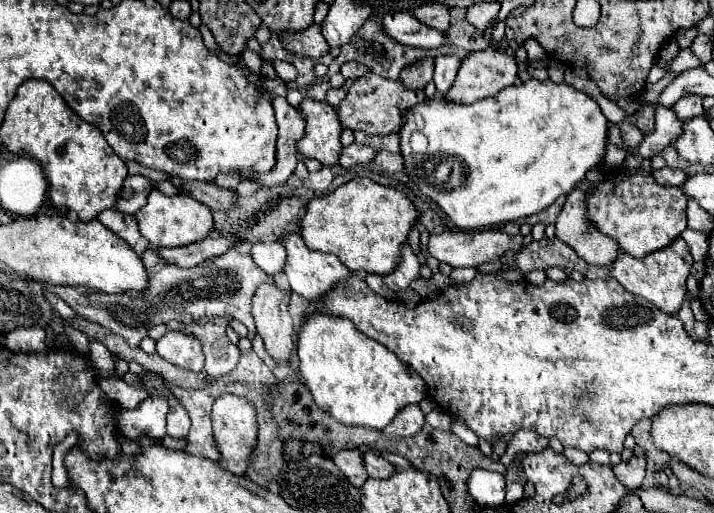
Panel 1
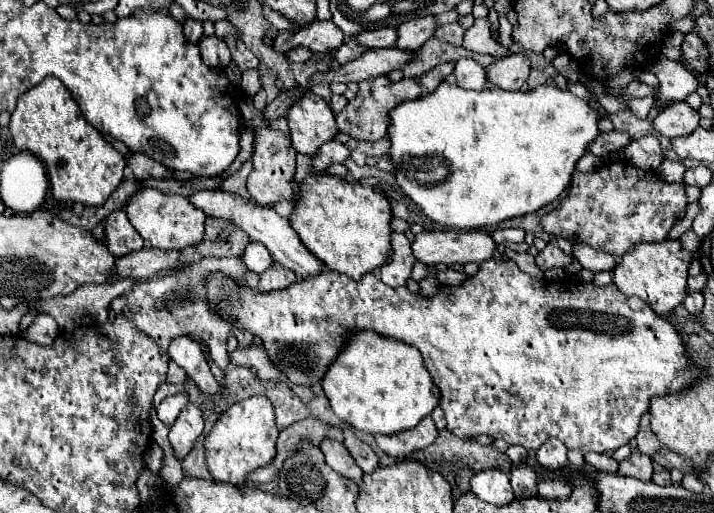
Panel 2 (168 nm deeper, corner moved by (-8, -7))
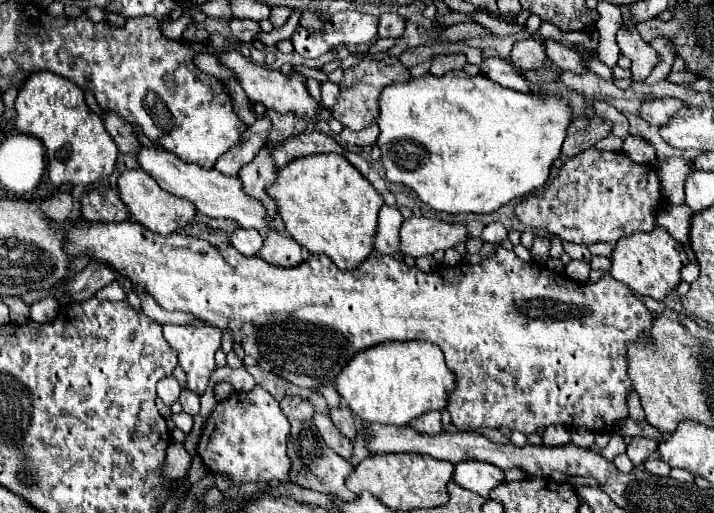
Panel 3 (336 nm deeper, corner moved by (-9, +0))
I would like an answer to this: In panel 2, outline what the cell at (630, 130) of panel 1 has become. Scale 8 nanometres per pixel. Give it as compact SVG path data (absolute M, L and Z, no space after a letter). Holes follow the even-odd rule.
M609 131L609 133L599 133L593 141L591 141L591 147L587 147L589 153L601 157L605 153L617 153L621 151L627 143L631 141L631 137L623 131Z

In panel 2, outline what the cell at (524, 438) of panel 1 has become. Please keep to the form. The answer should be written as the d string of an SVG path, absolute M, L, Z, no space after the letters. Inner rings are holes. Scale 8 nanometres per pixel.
M551 437L547 443L543 443L539 449L537 449L537 463L545 469L561 469L561 467L567 467L567 447Z

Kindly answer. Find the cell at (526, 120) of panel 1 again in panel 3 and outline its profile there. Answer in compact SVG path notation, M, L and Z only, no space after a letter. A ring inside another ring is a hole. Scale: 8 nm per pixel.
M456 70L440 78L426 74L386 86L376 122L380 128L378 146L382 150L382 164L390 182L412 188L436 212L490 214L514 198L534 194L546 184L554 160L560 158L560 148L572 120L572 106L566 98L524 94L494 84L480 74L468 76Z

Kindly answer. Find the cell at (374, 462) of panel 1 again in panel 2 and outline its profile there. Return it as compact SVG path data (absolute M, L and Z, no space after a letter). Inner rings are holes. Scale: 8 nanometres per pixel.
M345 429L343 435L345 435L345 441L343 441L343 443L345 443L345 447L349 449L349 453L353 455L355 463L357 463L365 473L375 471L375 469L379 467L379 459L377 459L377 455L375 455L375 451L373 451L365 441L357 439L357 435L353 433L353 429Z

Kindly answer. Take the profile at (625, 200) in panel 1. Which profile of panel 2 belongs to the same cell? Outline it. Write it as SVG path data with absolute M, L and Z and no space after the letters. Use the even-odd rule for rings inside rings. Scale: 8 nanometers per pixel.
M613 161L613 163L601 165L597 171L589 171L589 173L575 171L575 175L571 177L571 187L567 195L561 199L557 209L541 217L541 227L545 233L567 239L573 245L587 243L595 249L621 257L625 251L631 251L635 243L667 239L667 233L671 231L671 227L685 217L685 209L687 209L687 199L685 199L683 185L665 183L651 171L639 171L623 161Z

